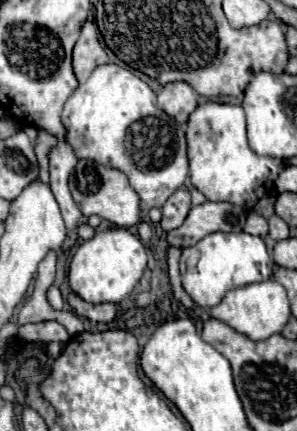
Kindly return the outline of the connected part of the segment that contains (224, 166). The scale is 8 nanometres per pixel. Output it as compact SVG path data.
M216 101L198 105L188 119L186 142L190 181L200 193L206 195L208 201L228 201L236 203L244 211L250 211L254 203L268 193L268 159L250 149L246 141L244 111L240 105Z

